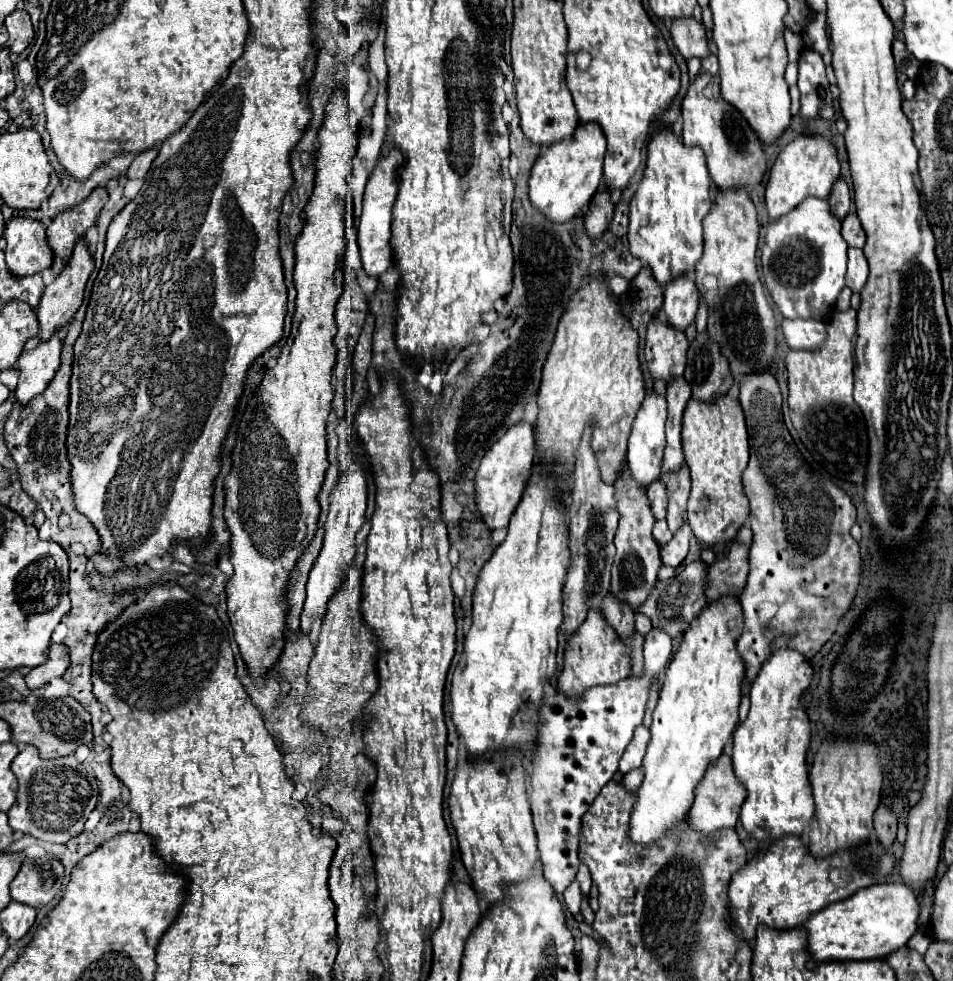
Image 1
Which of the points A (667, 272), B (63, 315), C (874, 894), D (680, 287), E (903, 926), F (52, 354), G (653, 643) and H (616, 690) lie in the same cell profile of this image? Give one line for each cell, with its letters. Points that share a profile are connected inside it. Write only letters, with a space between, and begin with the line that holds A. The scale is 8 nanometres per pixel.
A
B
C E
D
F
G H

